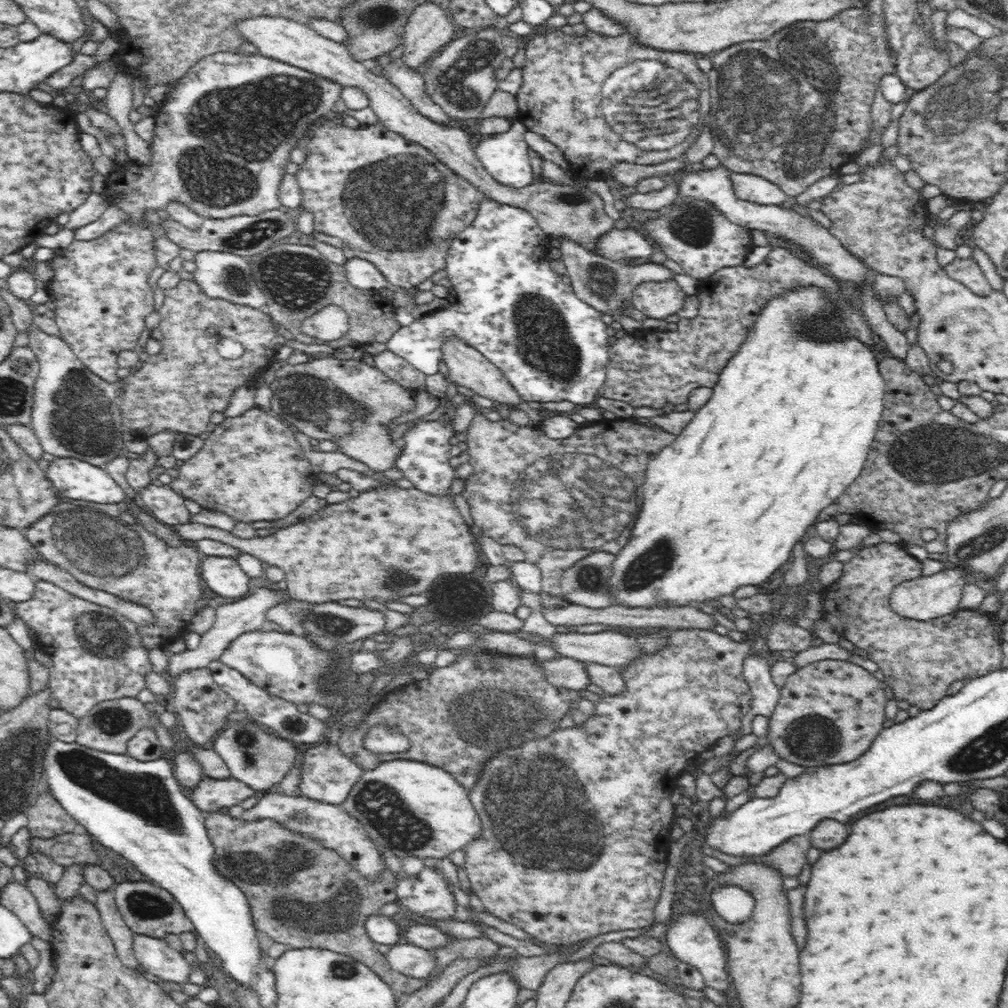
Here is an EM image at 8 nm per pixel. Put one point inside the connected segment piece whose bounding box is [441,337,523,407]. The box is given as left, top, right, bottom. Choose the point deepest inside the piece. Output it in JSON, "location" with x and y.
{"location":[467,367]}

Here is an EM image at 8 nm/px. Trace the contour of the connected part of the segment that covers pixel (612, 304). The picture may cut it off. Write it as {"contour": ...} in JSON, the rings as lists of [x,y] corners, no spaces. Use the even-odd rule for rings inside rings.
{"contour":[[[560,238],[561,262],[564,263],[565,272],[570,277],[570,286],[577,297],[584,303],[593,305],[602,314],[609,314],[622,325],[622,330],[627,334],[643,329],[642,322],[634,320],[627,315],[625,310],[632,307],[631,294],[637,284],[644,281],[664,283],[672,280],[674,273],[662,263],[646,262],[639,265],[624,264],[618,260],[609,260],[605,256],[596,255],[596,252],[584,248],[573,240]]]}

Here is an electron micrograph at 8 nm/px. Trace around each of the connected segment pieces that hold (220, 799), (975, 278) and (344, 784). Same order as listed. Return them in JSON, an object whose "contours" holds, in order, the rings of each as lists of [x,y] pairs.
{"contours":[[[[206,776],[193,788],[191,800],[200,811],[215,813],[221,808],[240,806],[255,794],[256,790],[232,776],[222,779]]],[[[956,257],[943,269],[950,278],[962,283],[978,296],[988,296],[993,290],[974,258],[960,259]]],[[[323,740],[316,743],[313,750],[306,751],[302,757],[299,791],[302,796],[314,799],[316,802],[342,806],[344,799],[360,780],[364,771],[359,764],[356,764],[343,753],[343,750],[340,750],[338,744]]]]}

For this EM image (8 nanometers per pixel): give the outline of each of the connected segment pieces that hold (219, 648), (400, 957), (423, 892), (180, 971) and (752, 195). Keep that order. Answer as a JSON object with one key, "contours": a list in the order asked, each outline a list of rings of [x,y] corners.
{"contours":[[[[263,586],[255,589],[249,595],[242,597],[238,602],[232,602],[232,604],[226,604],[215,609],[216,622],[211,628],[201,635],[201,641],[195,649],[186,649],[181,653],[174,653],[170,655],[169,664],[167,666],[170,676],[178,677],[183,671],[189,669],[207,668],[214,661],[217,660],[224,648],[228,648],[229,642],[232,639],[238,638],[240,634],[250,631],[260,631],[262,624],[267,620],[266,613],[274,606],[280,603],[290,601],[292,596],[288,593],[288,590],[274,591]]],[[[406,942],[391,945],[386,958],[392,970],[412,979],[428,980],[437,969],[438,954],[439,951]]],[[[440,865],[424,866],[419,873],[401,873],[396,898],[409,914],[437,921],[456,918],[456,897]]],[[[133,933],[132,946],[139,964],[162,980],[183,984],[192,972],[192,963],[165,939]]],[[[732,173],[735,196],[740,200],[752,201],[763,205],[785,205],[790,201],[776,184],[752,174]]]]}

